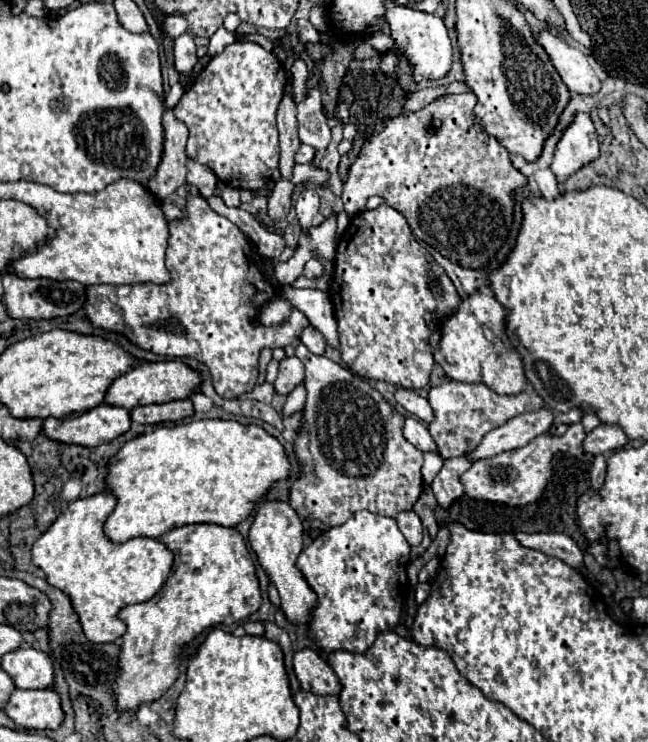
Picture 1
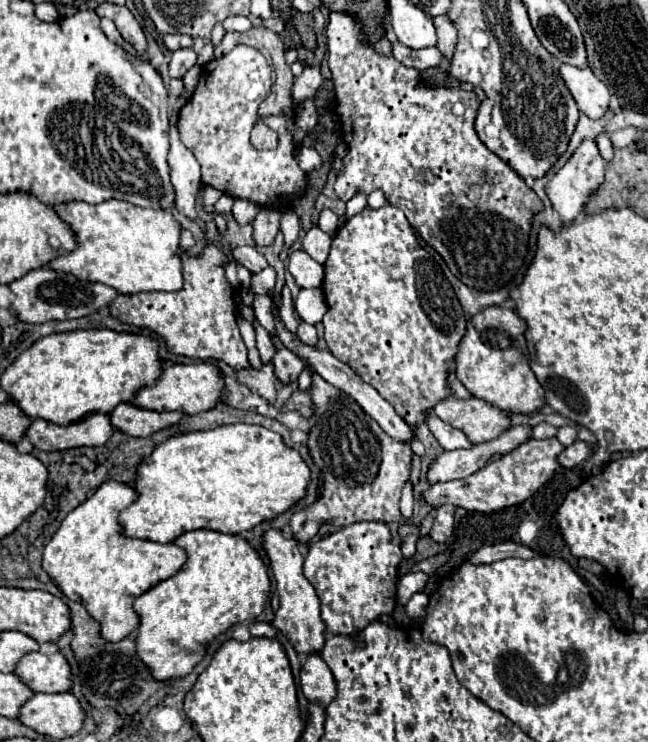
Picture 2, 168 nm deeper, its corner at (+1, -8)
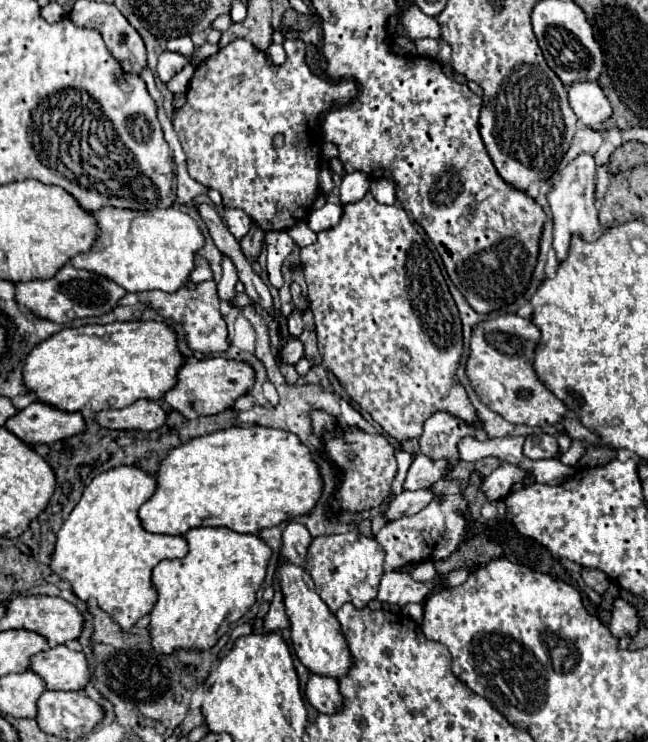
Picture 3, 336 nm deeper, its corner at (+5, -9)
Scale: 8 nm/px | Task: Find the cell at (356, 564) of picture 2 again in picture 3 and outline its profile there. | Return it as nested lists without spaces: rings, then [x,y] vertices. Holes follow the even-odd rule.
[[[358,530],[334,536],[318,536],[308,548],[306,570],[316,584],[318,596],[332,612],[346,602],[352,602],[356,608],[364,608],[378,594],[378,584],[384,574],[384,556],[386,552],[382,552],[382,546],[374,538],[362,536]]]

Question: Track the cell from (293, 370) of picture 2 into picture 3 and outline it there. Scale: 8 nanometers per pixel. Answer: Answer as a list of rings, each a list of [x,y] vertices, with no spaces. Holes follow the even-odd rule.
[[[290,338],[282,348],[282,358],[290,364],[296,364],[304,356],[304,344],[298,338]]]

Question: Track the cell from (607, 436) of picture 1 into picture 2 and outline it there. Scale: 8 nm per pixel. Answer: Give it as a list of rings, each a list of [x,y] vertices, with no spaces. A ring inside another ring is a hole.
[[[574,441],[572,445],[568,445],[568,447],[562,451],[562,455],[558,455],[558,461],[560,461],[560,465],[564,465],[564,467],[578,467],[578,465],[586,463],[592,455],[594,455],[594,449],[592,449],[588,443],[584,443],[584,441]]]

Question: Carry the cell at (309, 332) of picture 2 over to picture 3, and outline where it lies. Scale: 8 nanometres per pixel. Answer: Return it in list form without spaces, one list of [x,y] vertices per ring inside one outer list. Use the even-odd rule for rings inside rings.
[[[294,310],[294,312],[288,316],[288,332],[290,332],[290,336],[298,338],[302,330],[304,330],[304,322],[302,322],[302,316],[300,316],[300,312],[298,312],[298,310]]]

